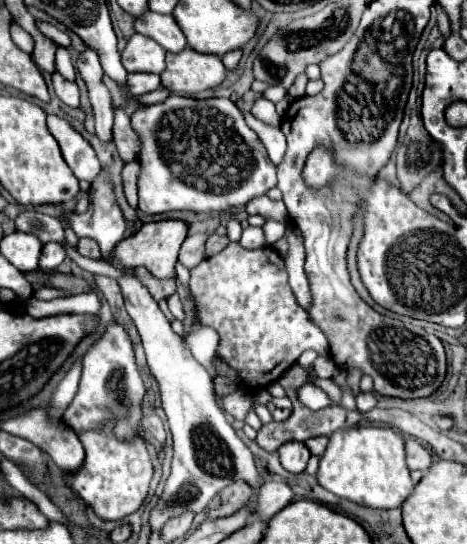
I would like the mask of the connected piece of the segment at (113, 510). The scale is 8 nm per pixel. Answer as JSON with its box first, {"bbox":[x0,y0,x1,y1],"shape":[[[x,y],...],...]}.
{"bbox":[66,422,152,520],"shape":[[[106,422],[102,432],[84,432],[80,442],[86,450],[84,466],[78,474],[68,474],[66,482],[76,490],[76,494],[94,508],[100,518],[118,520],[140,508],[148,494],[148,484],[152,478],[152,464],[144,438],[138,436],[132,442],[120,442],[112,434],[112,422]]]}

